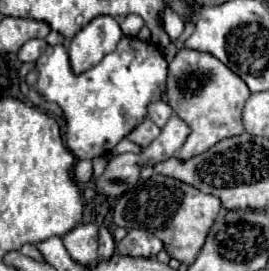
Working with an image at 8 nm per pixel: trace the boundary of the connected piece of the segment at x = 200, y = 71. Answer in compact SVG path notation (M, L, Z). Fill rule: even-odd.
M185 47L179 49L175 59L169 63L165 95L167 95L167 103L171 105L173 113L179 119L183 119L191 129L187 141L177 153L179 161L187 161L199 153L205 153L207 149L211 149L211 145L245 131L241 123L241 111L245 107L247 97L251 95L249 87L241 81L241 77L237 77L229 67L225 67L211 53L201 53L201 51L193 51ZM189 75L193 75L199 81L197 91L193 89L181 91L183 79L187 79Z

